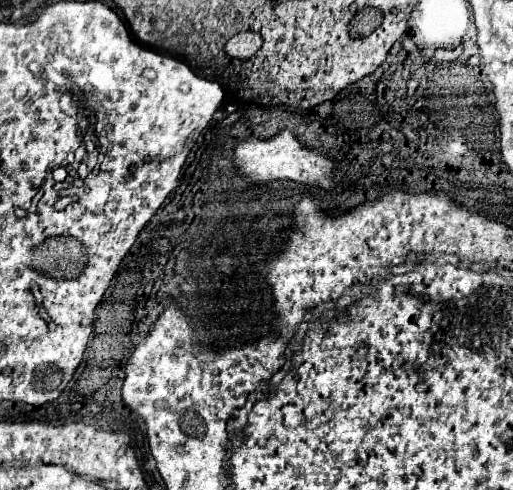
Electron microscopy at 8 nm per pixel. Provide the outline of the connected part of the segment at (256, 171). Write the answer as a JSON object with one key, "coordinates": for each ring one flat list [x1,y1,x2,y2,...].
{"coordinates":[[280,131,278,135,274,135,268,141,250,137,244,139,236,145,234,149,234,157,236,157,236,167,240,169,242,175,246,175,252,183,256,181,272,181,272,179,294,179,300,183,310,183,310,185,320,185,324,189,332,189,334,181,332,181,332,173,334,173,334,163,332,159,320,155,318,151,310,151,304,145,300,145,294,137,292,131]]}

